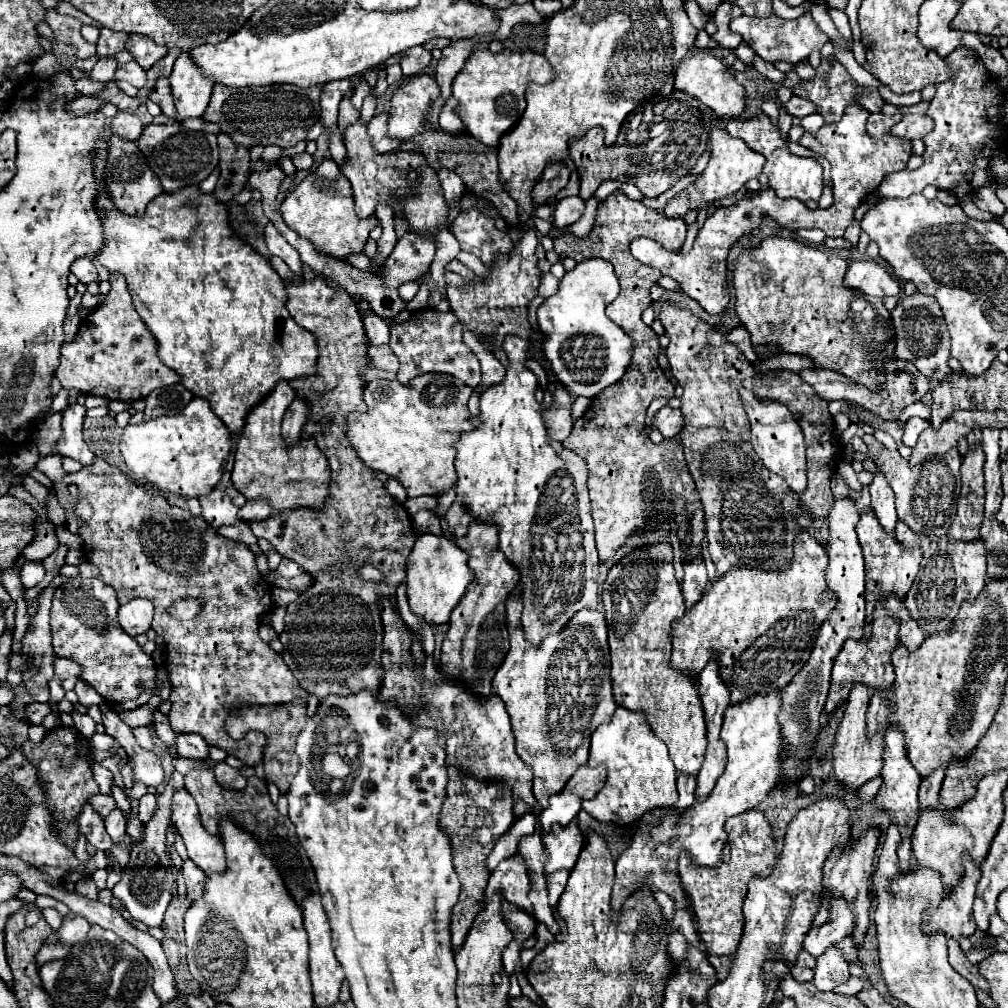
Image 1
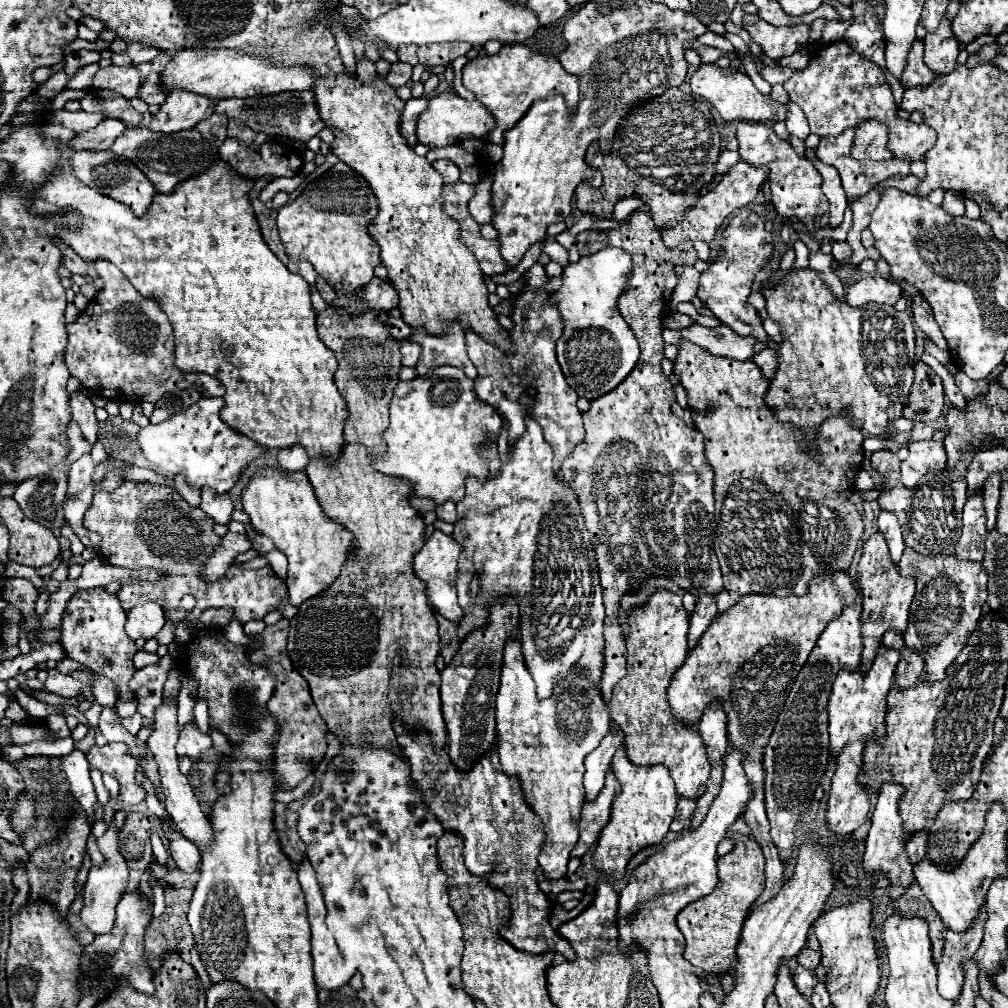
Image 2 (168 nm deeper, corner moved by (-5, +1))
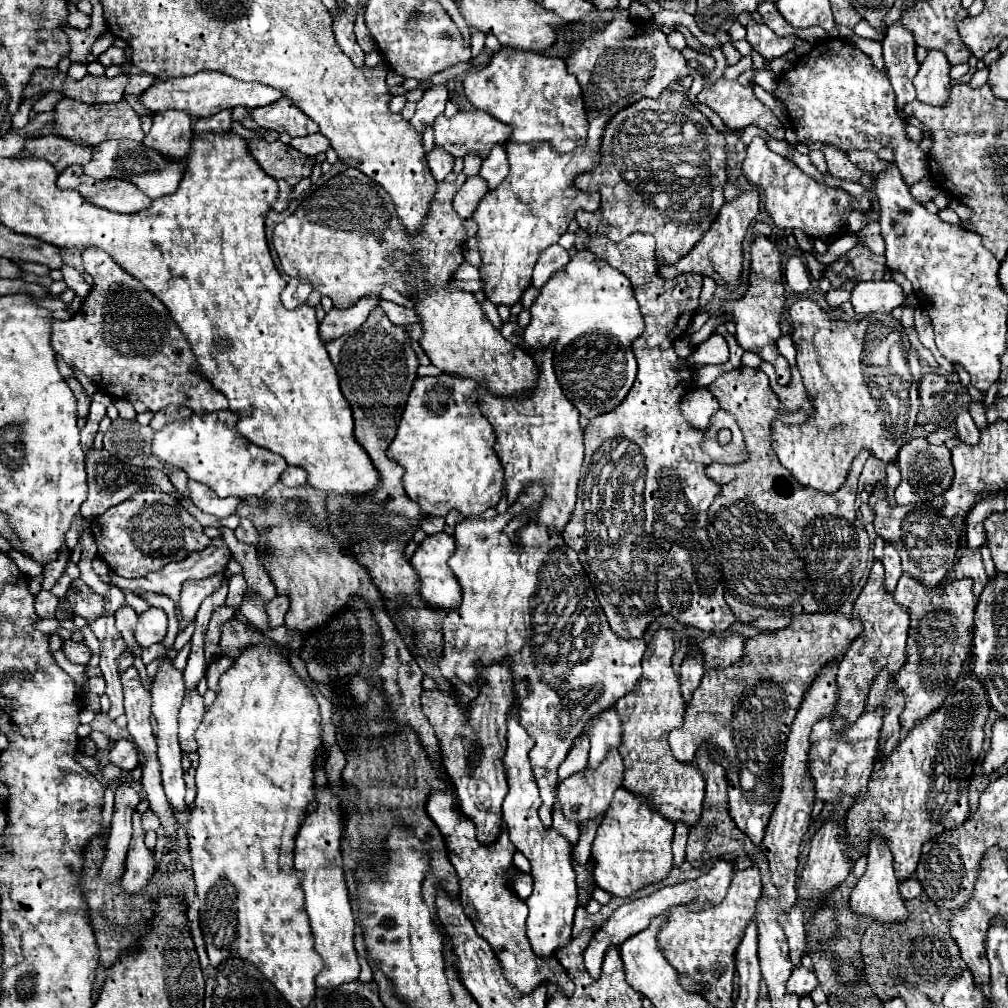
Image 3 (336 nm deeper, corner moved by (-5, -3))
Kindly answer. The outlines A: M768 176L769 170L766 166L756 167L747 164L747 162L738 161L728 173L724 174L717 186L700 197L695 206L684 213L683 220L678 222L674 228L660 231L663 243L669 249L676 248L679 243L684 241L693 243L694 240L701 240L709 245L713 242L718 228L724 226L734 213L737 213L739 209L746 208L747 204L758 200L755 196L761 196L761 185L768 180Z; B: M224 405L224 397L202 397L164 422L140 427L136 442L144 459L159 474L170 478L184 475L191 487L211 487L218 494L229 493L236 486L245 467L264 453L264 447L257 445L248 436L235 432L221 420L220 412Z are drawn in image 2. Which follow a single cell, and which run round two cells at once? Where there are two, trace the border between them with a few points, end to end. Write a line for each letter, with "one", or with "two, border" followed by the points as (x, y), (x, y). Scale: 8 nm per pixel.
A: one
B: one

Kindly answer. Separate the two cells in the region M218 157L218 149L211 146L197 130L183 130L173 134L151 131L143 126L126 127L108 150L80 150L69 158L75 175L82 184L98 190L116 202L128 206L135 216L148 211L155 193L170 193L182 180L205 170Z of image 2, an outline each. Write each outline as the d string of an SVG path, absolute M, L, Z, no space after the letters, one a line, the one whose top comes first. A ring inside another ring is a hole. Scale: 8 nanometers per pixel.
M126 127L109 150L131 161L151 181L156 193L165 194L172 192L182 180L187 180L205 170L215 160L215 157L218 157L218 149L211 146L194 129L165 134L151 131L149 127Z
M80 150L69 158L69 163L75 175L82 184L98 190L116 202L122 202L128 206L135 216L143 216L148 211L151 201L155 197L156 190L147 176L128 161L124 156L117 156L110 150L90 151Z

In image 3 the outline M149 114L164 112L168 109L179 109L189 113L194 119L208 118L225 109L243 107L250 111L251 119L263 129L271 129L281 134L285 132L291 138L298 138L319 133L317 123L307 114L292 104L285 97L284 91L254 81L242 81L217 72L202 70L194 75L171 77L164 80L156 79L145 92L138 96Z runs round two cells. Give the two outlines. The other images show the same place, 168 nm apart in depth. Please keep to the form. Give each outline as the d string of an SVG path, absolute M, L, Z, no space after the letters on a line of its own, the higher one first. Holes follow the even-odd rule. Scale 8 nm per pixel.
M202 70L194 75L171 77L164 80L156 79L145 92L138 96L149 114L164 112L168 109L179 109L189 113L194 119L208 118L225 109L243 107L250 111L254 108L267 106L285 97L284 91L254 81L242 81L217 72Z
M284 97L276 102L250 110L252 121L263 129L271 129L281 134L285 132L291 138L319 133L317 123L307 114Z

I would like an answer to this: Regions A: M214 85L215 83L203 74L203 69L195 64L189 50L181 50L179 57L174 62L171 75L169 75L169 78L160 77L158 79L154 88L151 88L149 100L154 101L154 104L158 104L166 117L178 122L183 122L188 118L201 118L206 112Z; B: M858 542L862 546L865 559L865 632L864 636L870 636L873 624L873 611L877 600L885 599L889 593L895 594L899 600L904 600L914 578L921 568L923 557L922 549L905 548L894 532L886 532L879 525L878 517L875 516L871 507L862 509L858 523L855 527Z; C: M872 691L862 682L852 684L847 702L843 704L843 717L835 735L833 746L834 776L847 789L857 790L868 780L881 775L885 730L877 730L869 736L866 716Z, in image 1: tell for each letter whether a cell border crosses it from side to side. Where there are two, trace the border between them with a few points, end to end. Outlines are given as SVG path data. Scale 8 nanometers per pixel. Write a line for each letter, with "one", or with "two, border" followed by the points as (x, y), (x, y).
A: two, border (169, 78), (170, 95), (173, 98), (174, 116), (176, 119)
B: one
C: one

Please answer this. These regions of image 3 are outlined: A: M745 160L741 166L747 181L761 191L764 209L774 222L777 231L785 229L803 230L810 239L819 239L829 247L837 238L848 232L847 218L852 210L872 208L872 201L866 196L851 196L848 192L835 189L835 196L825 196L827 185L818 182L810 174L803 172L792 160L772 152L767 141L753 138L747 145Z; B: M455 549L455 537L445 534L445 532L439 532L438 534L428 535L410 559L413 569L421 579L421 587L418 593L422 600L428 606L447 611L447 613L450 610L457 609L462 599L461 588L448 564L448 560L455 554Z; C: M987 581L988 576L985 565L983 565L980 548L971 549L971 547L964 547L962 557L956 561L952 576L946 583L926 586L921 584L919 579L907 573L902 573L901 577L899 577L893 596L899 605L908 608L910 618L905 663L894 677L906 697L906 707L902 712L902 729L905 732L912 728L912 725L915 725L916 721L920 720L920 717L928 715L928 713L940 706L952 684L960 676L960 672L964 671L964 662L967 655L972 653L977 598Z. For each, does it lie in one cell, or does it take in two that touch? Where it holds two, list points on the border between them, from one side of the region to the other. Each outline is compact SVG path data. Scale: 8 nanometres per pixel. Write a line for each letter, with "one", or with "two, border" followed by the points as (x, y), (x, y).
A: one
B: one
C: two, border (952, 576), (958, 578), (970, 577), (972, 579), (972, 590), (976, 598)

